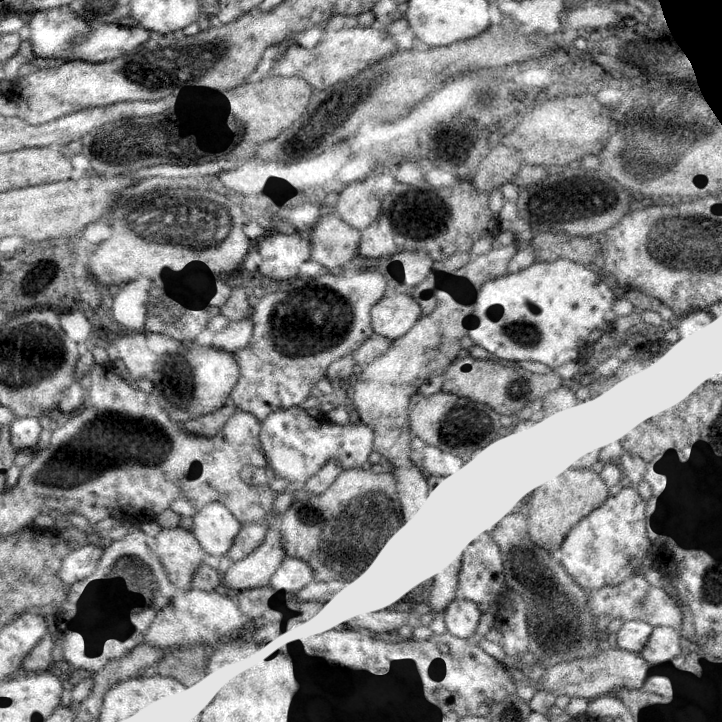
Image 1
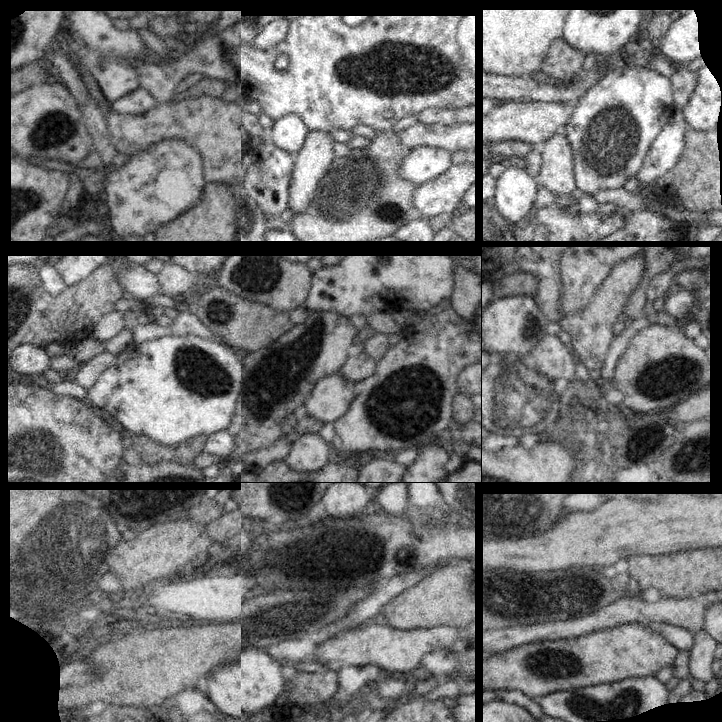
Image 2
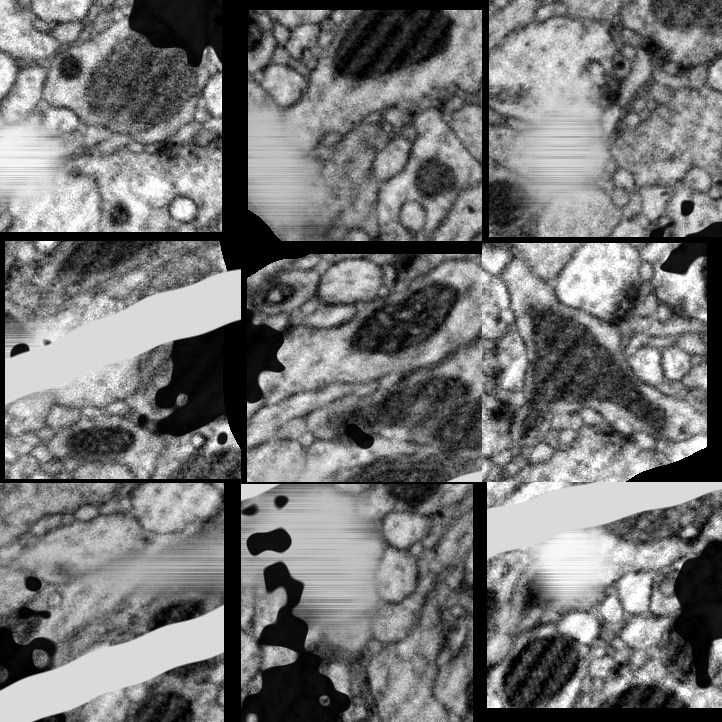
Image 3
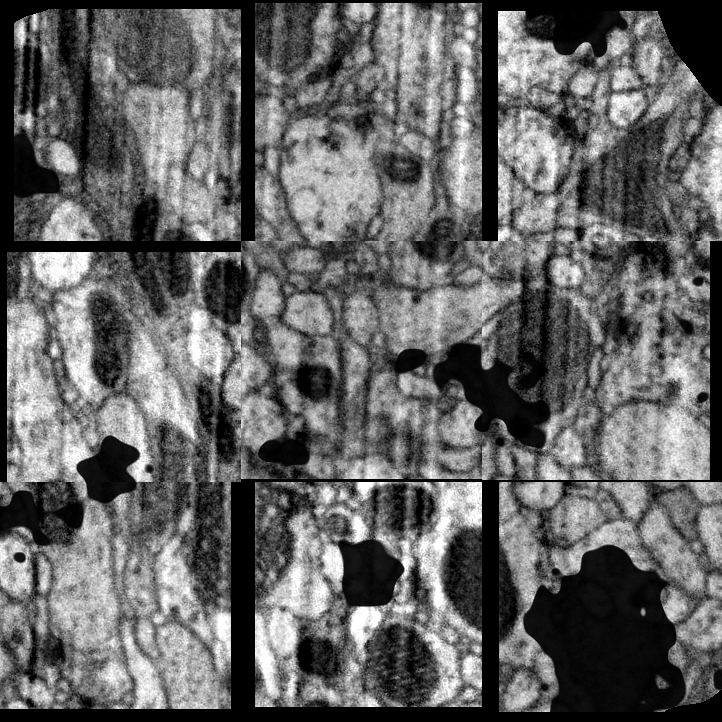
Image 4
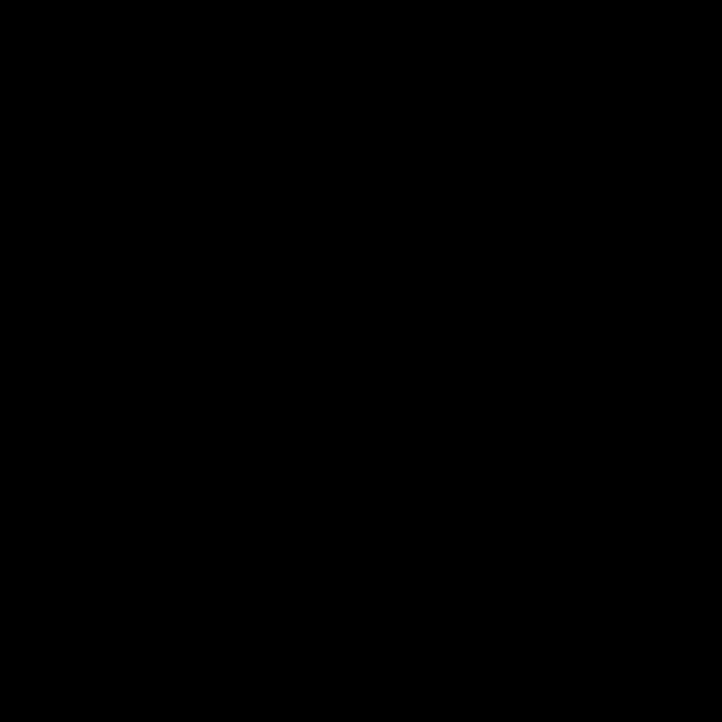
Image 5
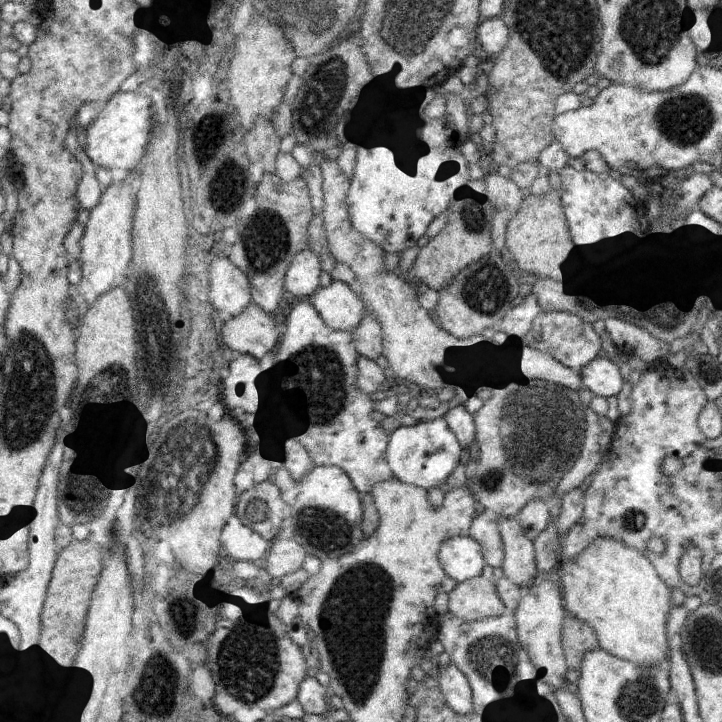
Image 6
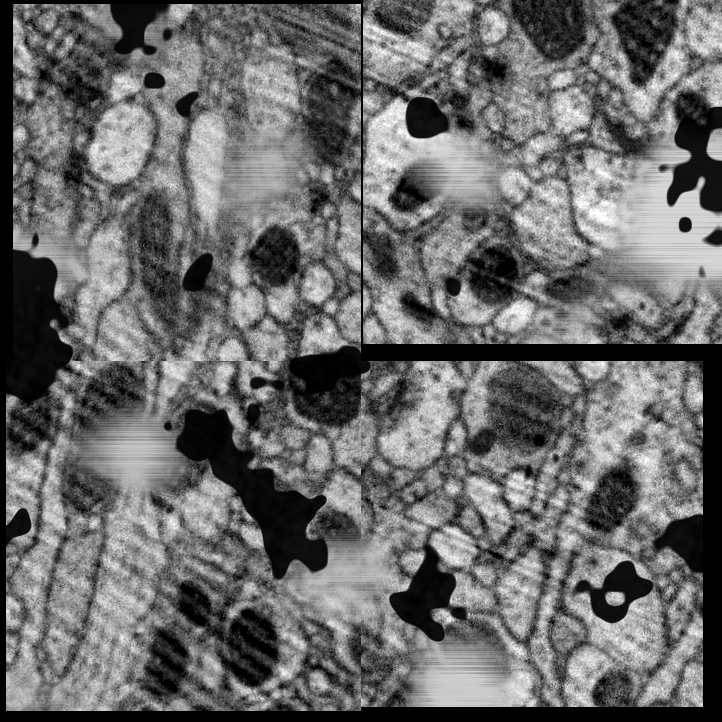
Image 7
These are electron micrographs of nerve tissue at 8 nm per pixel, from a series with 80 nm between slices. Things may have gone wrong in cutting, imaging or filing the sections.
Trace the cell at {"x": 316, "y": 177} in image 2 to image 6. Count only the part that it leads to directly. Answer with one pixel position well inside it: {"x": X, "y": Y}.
{"x": 418, "y": 351}

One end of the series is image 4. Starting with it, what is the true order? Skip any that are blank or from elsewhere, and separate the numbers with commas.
4, 3, 6, 1, 7, 2

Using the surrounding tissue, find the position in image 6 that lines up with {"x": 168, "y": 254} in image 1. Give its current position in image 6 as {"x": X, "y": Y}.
{"x": 210, "y": 490}

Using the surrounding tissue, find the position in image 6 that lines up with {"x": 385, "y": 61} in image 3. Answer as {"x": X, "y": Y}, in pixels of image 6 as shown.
{"x": 372, "y": 637}

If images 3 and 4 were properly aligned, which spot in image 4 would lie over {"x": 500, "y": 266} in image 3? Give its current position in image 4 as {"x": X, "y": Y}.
{"x": 514, "y": 240}

